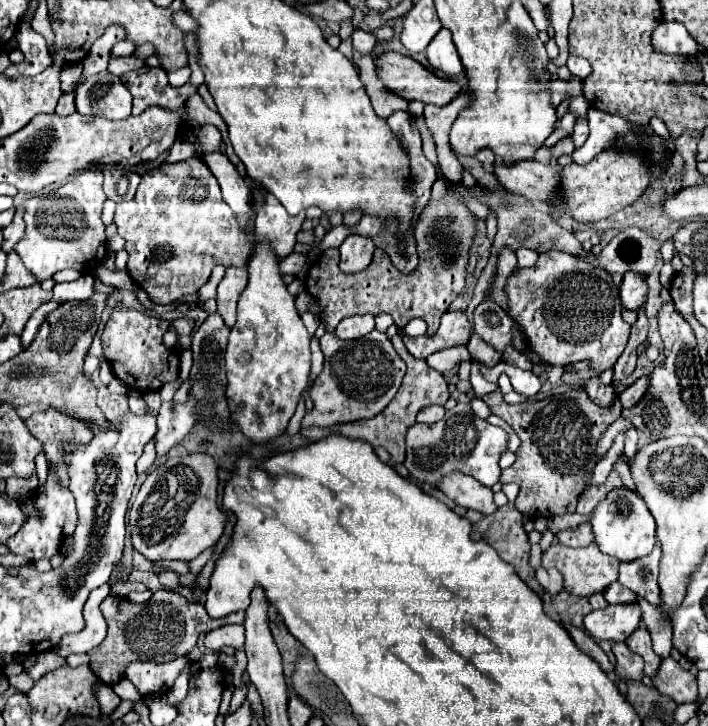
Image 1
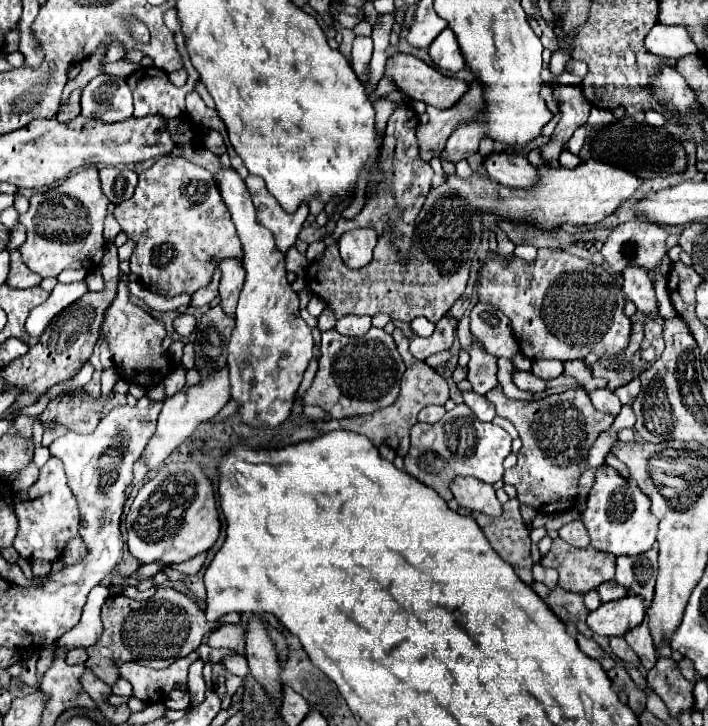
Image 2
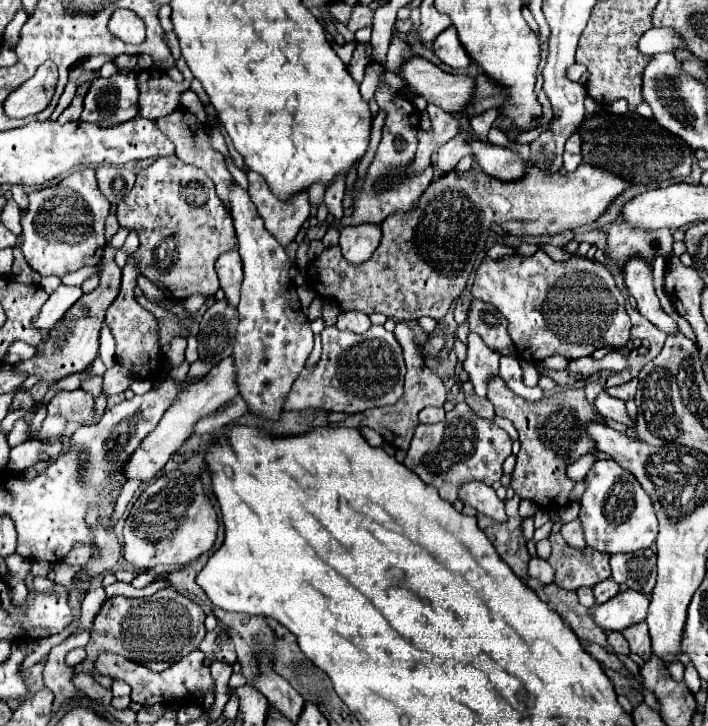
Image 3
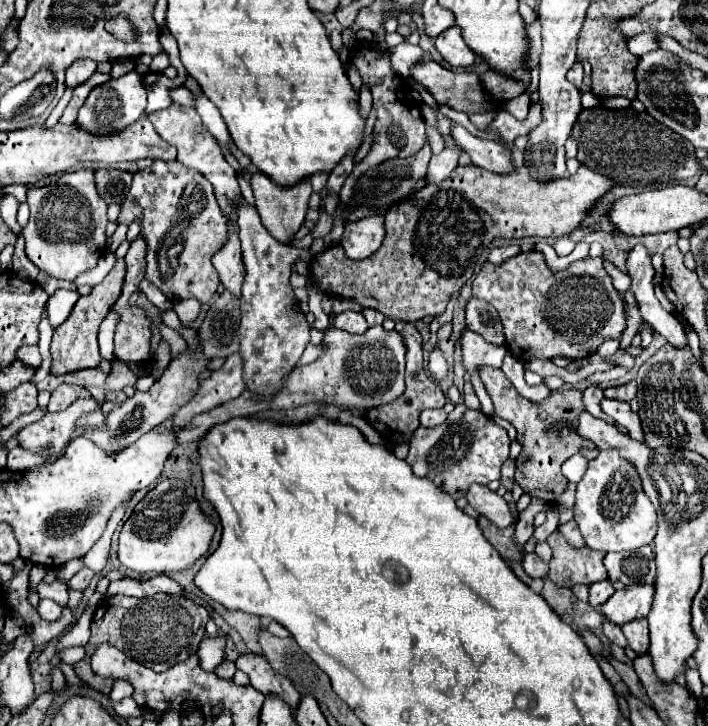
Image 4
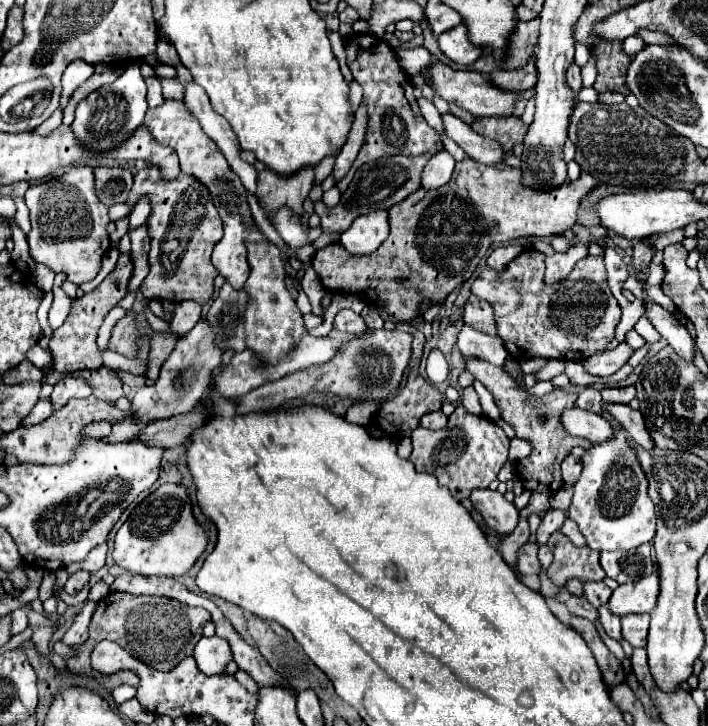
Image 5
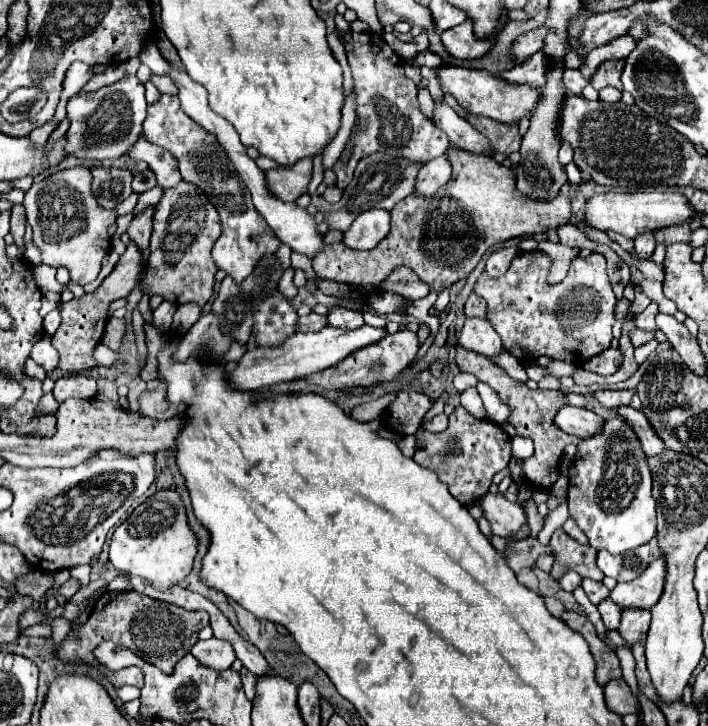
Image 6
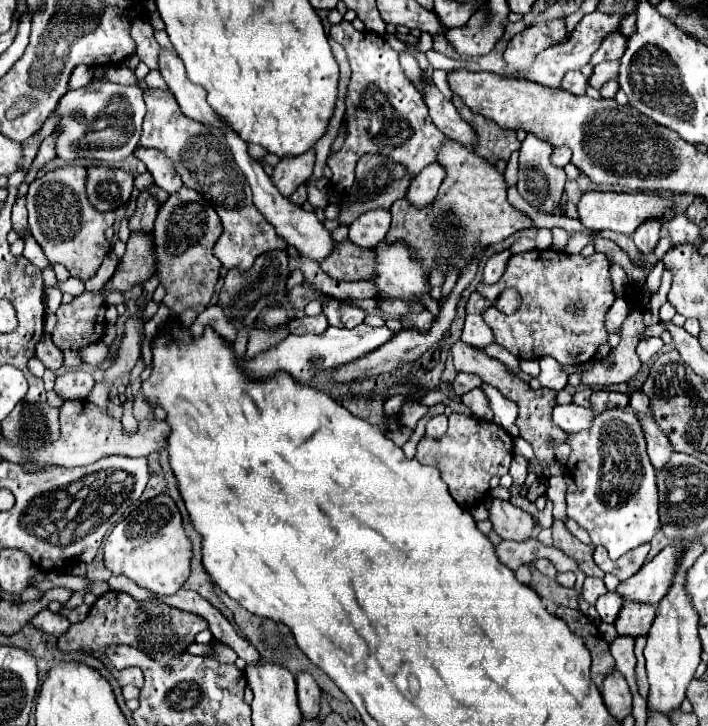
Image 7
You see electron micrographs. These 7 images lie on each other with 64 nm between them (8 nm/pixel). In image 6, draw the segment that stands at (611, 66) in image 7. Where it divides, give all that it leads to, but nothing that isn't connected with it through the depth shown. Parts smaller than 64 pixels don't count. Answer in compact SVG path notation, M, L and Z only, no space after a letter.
M606 60L598 66L594 78L592 78L592 86L596 90L602 90L606 86L614 86L618 90L622 90L622 82L620 82L620 76L622 76L622 70L624 70L624 60Z

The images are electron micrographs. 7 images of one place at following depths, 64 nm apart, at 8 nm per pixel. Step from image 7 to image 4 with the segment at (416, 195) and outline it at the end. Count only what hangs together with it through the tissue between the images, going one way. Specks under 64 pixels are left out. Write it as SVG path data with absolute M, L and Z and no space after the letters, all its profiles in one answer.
M452 142L438 156L432 156L428 166L428 182L440 182L448 178L448 174L456 168L460 154L462 154L462 148L456 142Z

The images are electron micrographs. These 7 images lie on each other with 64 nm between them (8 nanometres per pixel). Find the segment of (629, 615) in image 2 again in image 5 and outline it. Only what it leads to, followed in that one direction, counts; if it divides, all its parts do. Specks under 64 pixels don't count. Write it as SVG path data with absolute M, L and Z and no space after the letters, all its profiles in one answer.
M658 572L634 584L618 586L608 600L608 610L620 618L626 614L648 614L656 606L656 596L658 596Z

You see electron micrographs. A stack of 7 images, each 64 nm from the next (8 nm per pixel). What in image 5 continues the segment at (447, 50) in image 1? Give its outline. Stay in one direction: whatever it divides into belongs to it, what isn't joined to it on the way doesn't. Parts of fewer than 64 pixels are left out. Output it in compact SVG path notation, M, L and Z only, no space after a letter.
M464 24L456 26L456 28L450 28L446 32L442 32L438 36L438 44L440 44L440 50L456 64L472 64L476 62L480 56L482 56L482 48L470 44L470 40L466 40L466 28Z

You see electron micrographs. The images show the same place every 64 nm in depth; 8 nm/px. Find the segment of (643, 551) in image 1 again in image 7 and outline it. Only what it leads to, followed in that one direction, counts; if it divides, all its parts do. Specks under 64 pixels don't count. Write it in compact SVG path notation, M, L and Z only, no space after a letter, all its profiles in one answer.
M606 410L596 416L588 432L568 434L568 444L572 448L572 454L564 470L564 478L568 484L566 492L568 518L576 520L590 534L594 546L604 546L612 560L620 558L632 548L638 548L640 544L650 542L652 536L660 530L658 490L656 490L656 470L646 454L644 434L638 416L626 410Z

